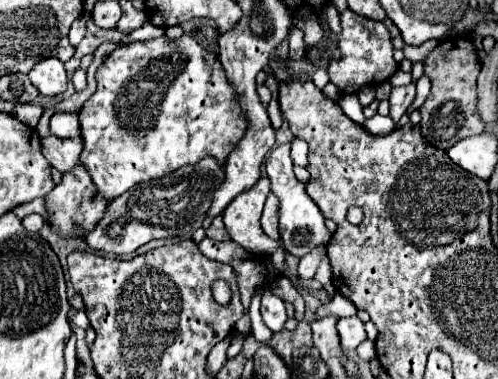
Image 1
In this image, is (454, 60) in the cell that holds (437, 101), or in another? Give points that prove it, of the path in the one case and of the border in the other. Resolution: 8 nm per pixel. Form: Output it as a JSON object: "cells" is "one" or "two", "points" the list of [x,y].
{"cells":"one","points":[[446,83]]}

